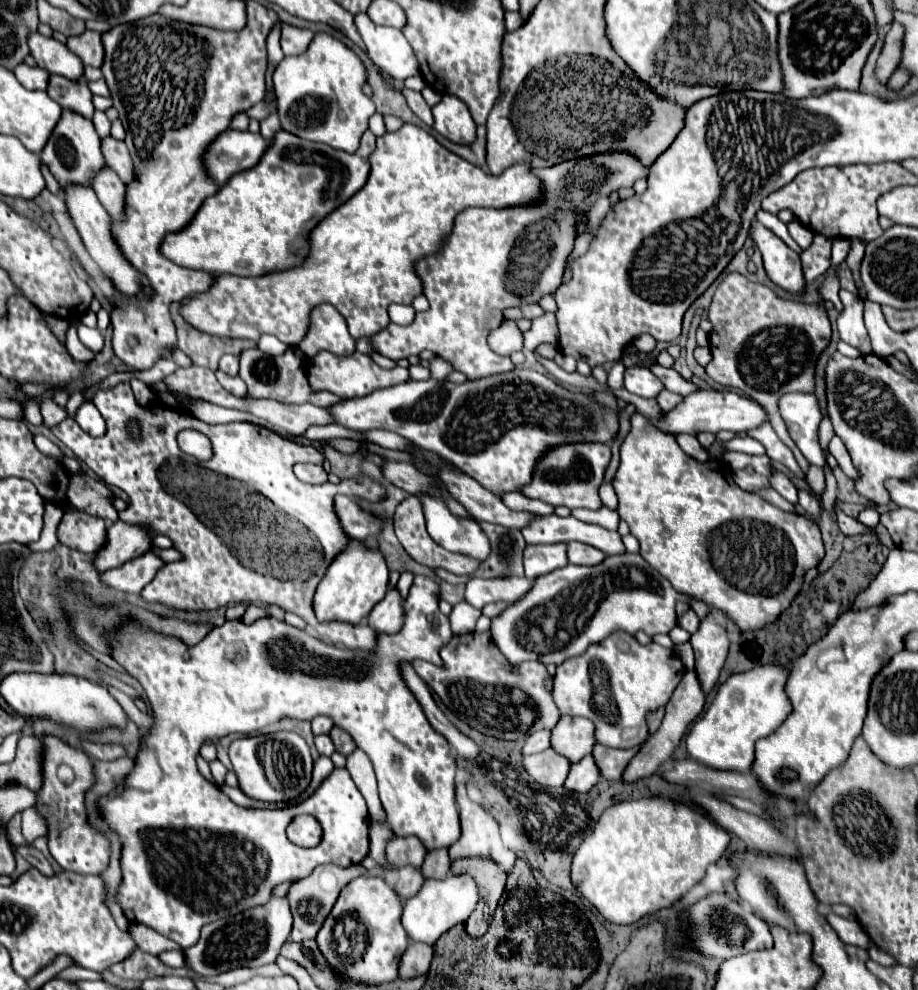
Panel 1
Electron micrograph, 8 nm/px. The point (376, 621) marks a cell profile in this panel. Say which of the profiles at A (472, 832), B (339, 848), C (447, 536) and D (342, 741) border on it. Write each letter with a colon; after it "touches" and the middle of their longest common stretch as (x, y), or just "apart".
A: apart
B: touches (401, 624)
C: apart
D: apart

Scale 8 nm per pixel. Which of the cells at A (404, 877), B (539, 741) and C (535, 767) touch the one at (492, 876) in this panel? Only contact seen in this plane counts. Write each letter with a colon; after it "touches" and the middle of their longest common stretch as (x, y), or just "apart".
A: apart
B: apart
C: apart

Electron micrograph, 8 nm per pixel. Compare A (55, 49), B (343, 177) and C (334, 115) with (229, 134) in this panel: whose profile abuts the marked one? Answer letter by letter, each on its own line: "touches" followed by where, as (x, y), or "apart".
A: apart
B: touches (248, 167)
C: apart

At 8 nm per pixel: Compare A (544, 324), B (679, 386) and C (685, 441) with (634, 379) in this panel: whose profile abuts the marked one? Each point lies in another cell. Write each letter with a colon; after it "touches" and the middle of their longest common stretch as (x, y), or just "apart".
A: apart
B: touches (657, 376)
C: apart

